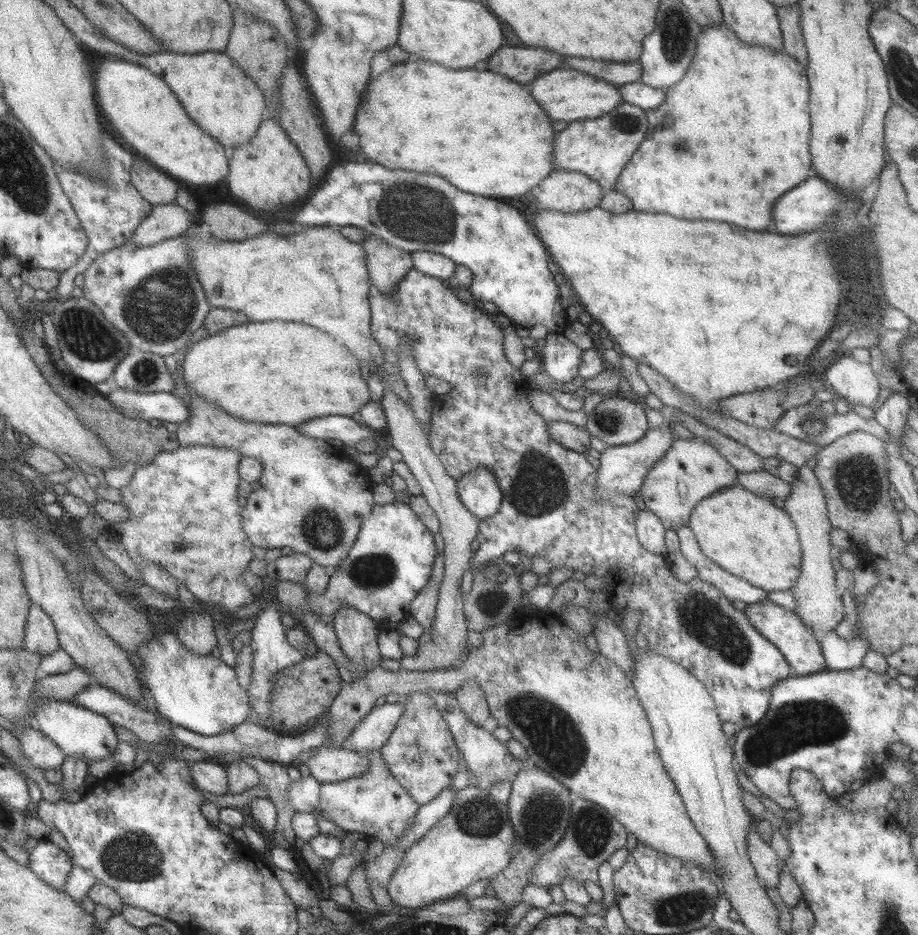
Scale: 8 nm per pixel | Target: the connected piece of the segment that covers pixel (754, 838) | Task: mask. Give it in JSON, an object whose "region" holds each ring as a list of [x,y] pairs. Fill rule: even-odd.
{"region":[[[756,821],[751,824],[748,837],[750,860],[756,869],[757,880],[768,889],[776,889],[780,881],[782,860],[769,844],[766,844],[757,833]]]}

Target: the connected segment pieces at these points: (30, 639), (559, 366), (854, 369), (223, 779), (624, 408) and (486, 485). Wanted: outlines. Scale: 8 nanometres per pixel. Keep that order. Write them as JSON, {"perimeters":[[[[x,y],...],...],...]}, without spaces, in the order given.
{"perimeters":[[[[31,603],[25,626],[23,648],[46,656],[61,648],[53,620],[41,606]]],[[[564,332],[548,333],[545,339],[546,344],[539,349],[544,360],[543,372],[556,382],[570,382],[576,377],[579,380],[582,348],[568,339]]],[[[846,353],[836,358],[832,364],[830,363],[823,372],[824,378],[830,382],[828,385],[837,396],[842,397],[849,404],[856,405],[856,407],[866,407],[866,411],[873,408],[879,397],[880,385],[878,383],[877,375],[872,371],[870,363],[862,363],[856,361],[852,354]]],[[[207,758],[187,763],[191,777],[200,789],[216,794],[230,793],[225,769],[226,763]]],[[[616,394],[605,396],[588,414],[585,429],[609,447],[638,442],[649,428],[643,401],[624,399]]],[[[478,468],[457,481],[457,493],[464,506],[480,520],[494,516],[500,508],[502,493],[490,469]]]]}

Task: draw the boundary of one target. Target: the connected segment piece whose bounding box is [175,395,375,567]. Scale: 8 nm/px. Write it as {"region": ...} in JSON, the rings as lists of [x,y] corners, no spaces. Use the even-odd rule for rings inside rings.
{"region":[[[190,395],[190,416],[188,419],[184,420],[184,422],[178,424],[178,430],[176,430],[175,439],[180,444],[180,447],[214,447],[214,448],[226,448],[232,449],[238,453],[243,458],[248,458],[249,456],[252,459],[256,459],[260,461],[260,465],[262,465],[262,476],[259,480],[260,489],[257,489],[251,493],[251,495],[247,498],[247,503],[243,507],[242,515],[242,524],[244,527],[244,532],[248,536],[248,540],[254,547],[259,547],[262,549],[282,549],[282,548],[290,548],[294,553],[308,555],[316,564],[322,566],[333,566],[335,567],[346,555],[348,552],[352,550],[352,546],[356,544],[356,540],[358,538],[358,534],[361,532],[361,526],[365,516],[368,516],[372,512],[372,507],[375,505],[374,497],[373,497],[373,489],[375,485],[370,482],[369,478],[369,470],[368,465],[369,462],[367,460],[363,460],[360,457],[356,457],[352,451],[346,450],[345,448],[339,449],[334,446],[330,446],[325,439],[314,439],[310,437],[306,437],[302,435],[302,433],[298,433],[295,427],[291,425],[274,425],[274,424],[258,424],[258,423],[250,423],[248,420],[236,419],[236,417],[232,417],[228,415],[225,411],[222,411],[220,407],[216,407],[216,405],[210,405],[210,402],[204,401],[204,399],[200,399],[198,395]]]}

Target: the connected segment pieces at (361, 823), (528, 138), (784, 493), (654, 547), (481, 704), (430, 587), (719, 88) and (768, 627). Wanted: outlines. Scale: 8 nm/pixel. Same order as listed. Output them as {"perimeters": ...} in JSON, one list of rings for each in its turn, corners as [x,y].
{"perimeters":[[[[381,749],[360,752],[369,760],[368,770],[336,784],[322,784],[317,811],[347,832],[360,832],[369,840],[380,840],[384,846],[398,844],[403,832],[413,825],[420,805],[396,780],[383,760]]],[[[413,59],[405,63],[393,64],[390,70],[386,70],[367,82],[364,98],[357,106],[353,132],[358,134],[359,145],[366,160],[381,164],[388,170],[410,170],[420,174],[436,174],[446,178],[450,184],[460,188],[462,192],[486,196],[486,198],[516,198],[525,196],[532,191],[543,178],[546,178],[555,170],[553,168],[553,142],[556,131],[551,125],[554,119],[544,112],[544,109],[536,102],[536,99],[524,90],[527,84],[518,83],[503,74],[486,70],[483,67],[470,67],[467,69],[453,69],[433,63],[424,59]]],[[[765,471],[739,473],[737,477],[740,487],[762,498],[769,500],[772,498],[786,499],[791,493],[790,483],[778,479],[776,476],[771,476]]],[[[646,508],[640,511],[635,519],[640,545],[650,553],[669,555],[665,544],[666,529],[658,516]]],[[[468,679],[460,689],[455,692],[455,697],[464,711],[464,714],[476,724],[482,726],[483,722],[490,718],[491,714],[484,691],[474,679]]],[[[436,553],[432,574],[426,586],[416,595],[411,602],[410,616],[414,617],[426,632],[435,619],[436,605],[439,599],[439,588],[444,576],[444,557],[443,554]]],[[[724,22],[705,26],[698,37],[697,44],[696,55],[684,78],[666,90],[666,100],[660,106],[645,110],[649,122],[646,136],[617,178],[615,192],[630,199],[632,208],[636,212],[666,213],[676,218],[686,218],[686,220],[720,220],[720,222],[748,228],[748,230],[766,230],[772,224],[774,202],[784,192],[798,187],[800,183],[808,179],[808,172],[810,168],[813,168],[812,155],[809,151],[811,114],[807,67],[788,55],[785,50],[778,52],[776,49],[768,49],[765,46],[750,46],[741,41]]],[[[762,601],[761,603],[747,604],[743,610],[749,618],[752,626],[784,655],[788,664],[794,668],[794,672],[800,676],[815,673],[827,668],[827,664],[822,654],[822,647],[815,639],[813,632],[800,620],[800,617],[793,611],[772,601]]]]}

